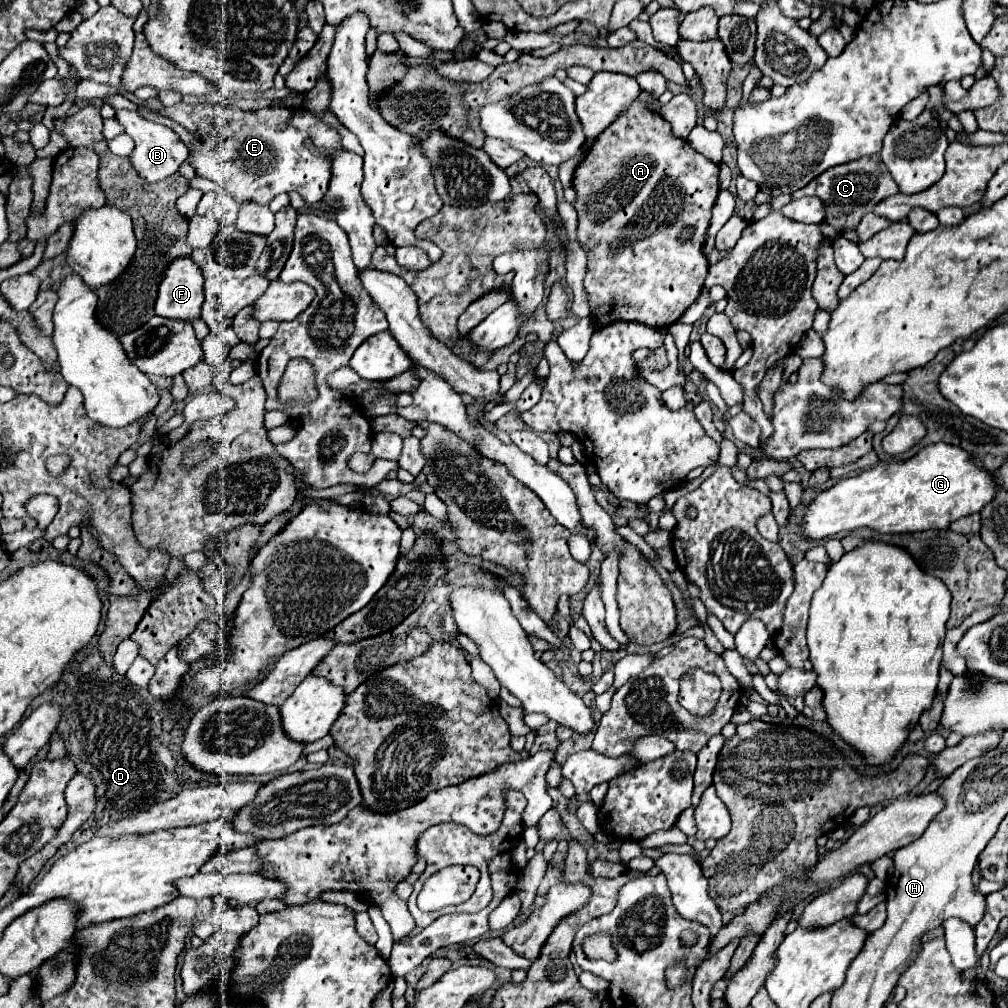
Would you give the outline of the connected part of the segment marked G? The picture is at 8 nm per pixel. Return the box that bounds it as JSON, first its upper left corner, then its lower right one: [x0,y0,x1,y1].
[802,444,998,540]

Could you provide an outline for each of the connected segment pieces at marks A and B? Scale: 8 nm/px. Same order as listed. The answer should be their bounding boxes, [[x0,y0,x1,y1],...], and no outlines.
[[572,98,720,328],[116,110,188,182]]

